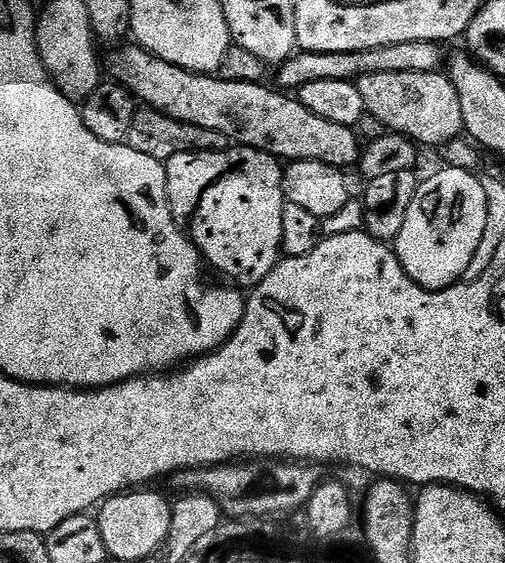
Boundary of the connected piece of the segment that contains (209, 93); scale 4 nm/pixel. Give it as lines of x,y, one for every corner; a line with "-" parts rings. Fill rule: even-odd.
124,43
113,49
116,50
109,55
108,61
106,57
107,72
109,69
112,72
109,73
111,80
125,85
141,106
156,109
170,119
178,119
182,123
190,123
206,131
218,131
237,146
261,149
263,153
269,153
270,156
288,163
317,161
341,171
348,171
351,165
353,168
359,162
362,141
356,138
357,130
353,126
330,123
330,119
314,115
314,111
310,111
299,99
287,92
277,91
275,88
267,89
267,84
255,81
224,81
218,75
192,73
174,63
166,63
166,59
158,59
149,49
143,49
135,43

